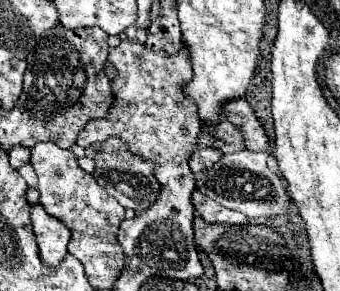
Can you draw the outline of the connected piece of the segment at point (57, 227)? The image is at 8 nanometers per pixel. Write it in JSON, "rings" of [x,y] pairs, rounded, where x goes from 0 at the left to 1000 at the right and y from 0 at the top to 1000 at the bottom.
{"rings":[[[118,701],[94,708],[94,777],[118,859],[118,893],[147,921],[171,914],[188,873],[200,873],[206,790],[176,756],[141,742]]]}

